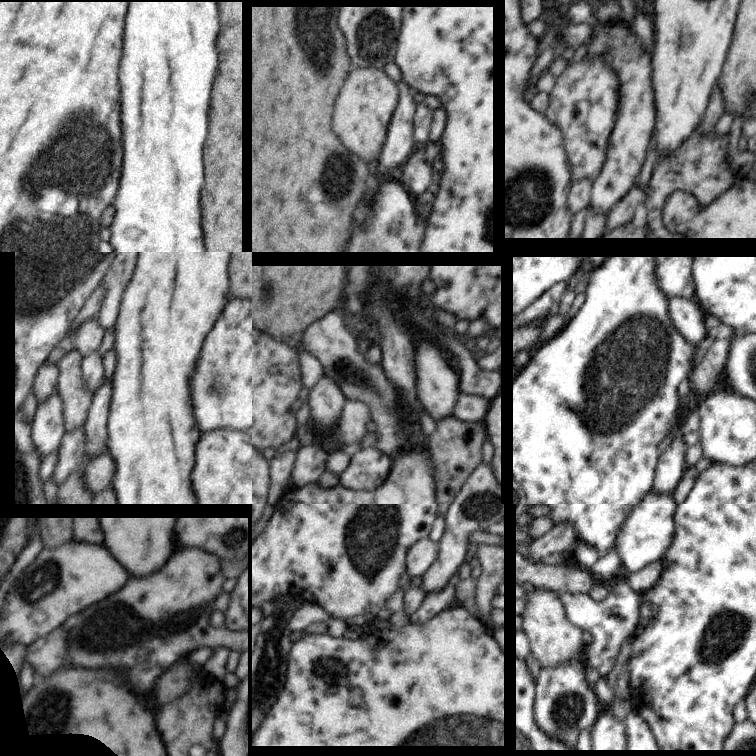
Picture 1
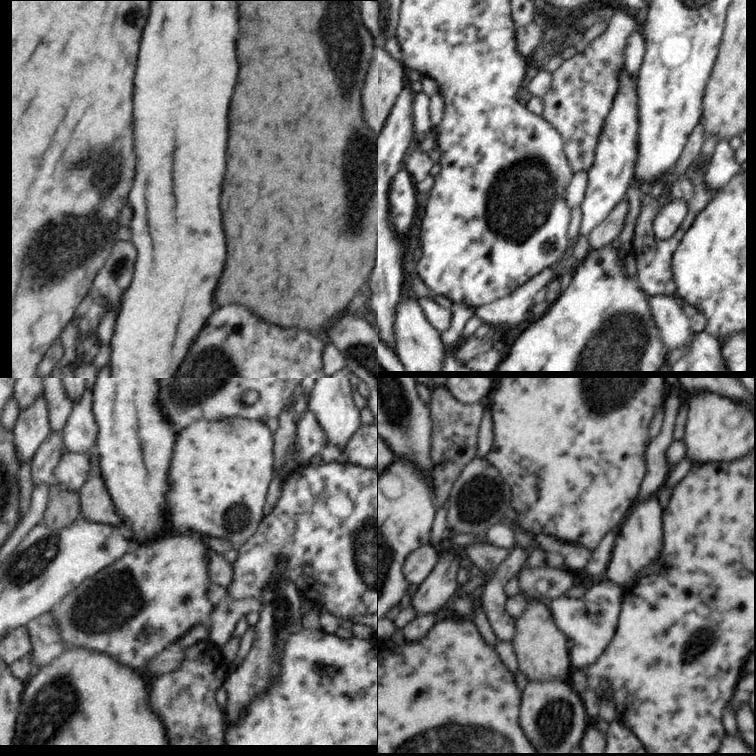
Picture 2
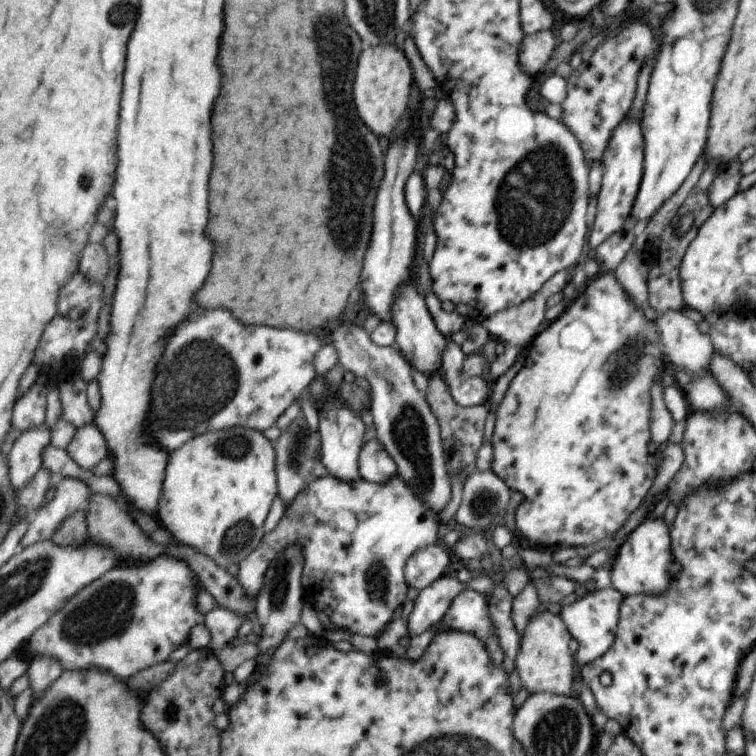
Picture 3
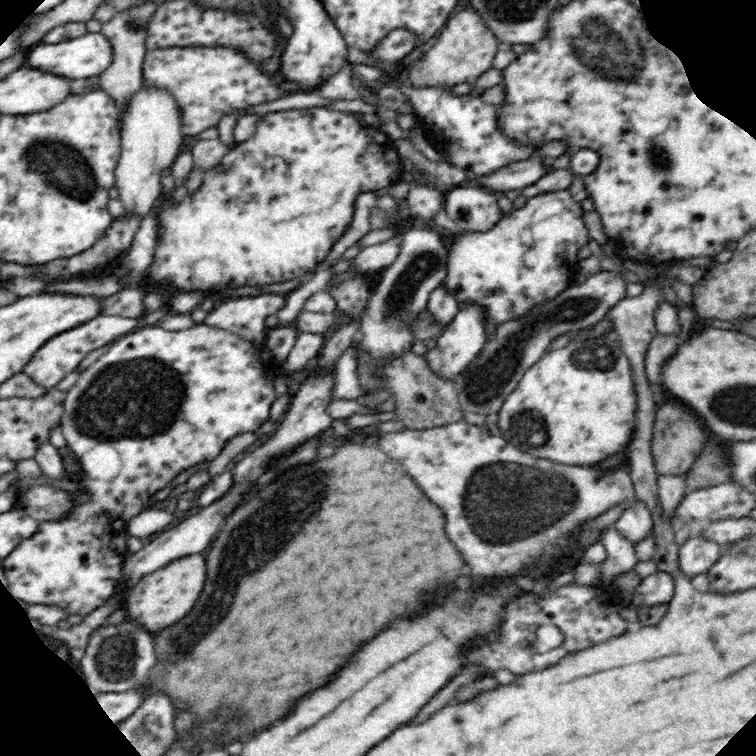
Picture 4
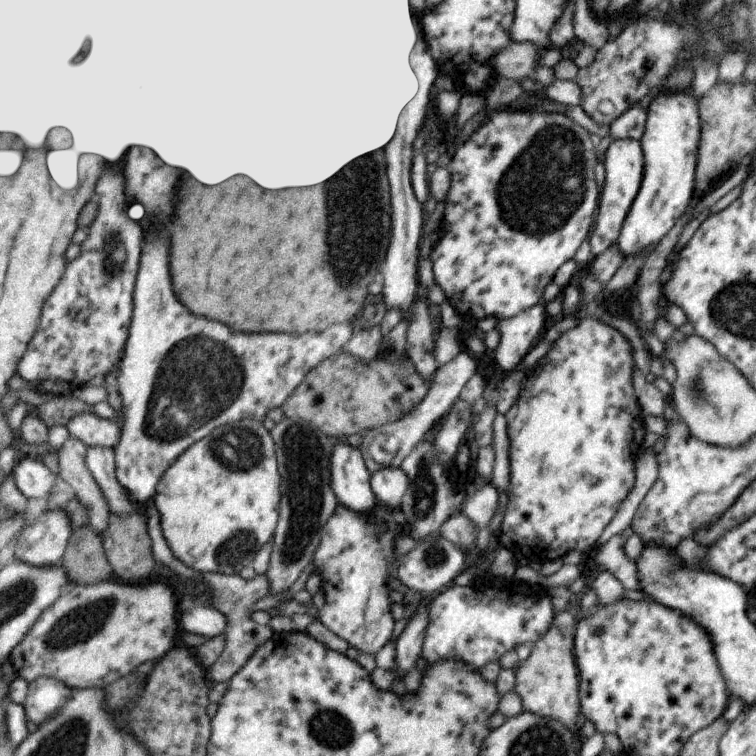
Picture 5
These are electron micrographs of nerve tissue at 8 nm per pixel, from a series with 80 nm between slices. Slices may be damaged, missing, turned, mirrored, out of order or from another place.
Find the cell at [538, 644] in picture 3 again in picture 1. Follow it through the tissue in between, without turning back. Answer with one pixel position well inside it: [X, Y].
[553, 640]

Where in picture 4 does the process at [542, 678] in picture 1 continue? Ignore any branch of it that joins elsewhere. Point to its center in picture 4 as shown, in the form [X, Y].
[515, 0]

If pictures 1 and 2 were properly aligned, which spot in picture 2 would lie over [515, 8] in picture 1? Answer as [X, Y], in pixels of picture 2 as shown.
[505, 15]

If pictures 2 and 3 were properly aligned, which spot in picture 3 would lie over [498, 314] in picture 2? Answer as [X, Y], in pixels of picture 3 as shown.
[508, 322]

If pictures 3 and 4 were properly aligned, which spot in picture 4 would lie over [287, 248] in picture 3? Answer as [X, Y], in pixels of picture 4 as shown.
[352, 535]

